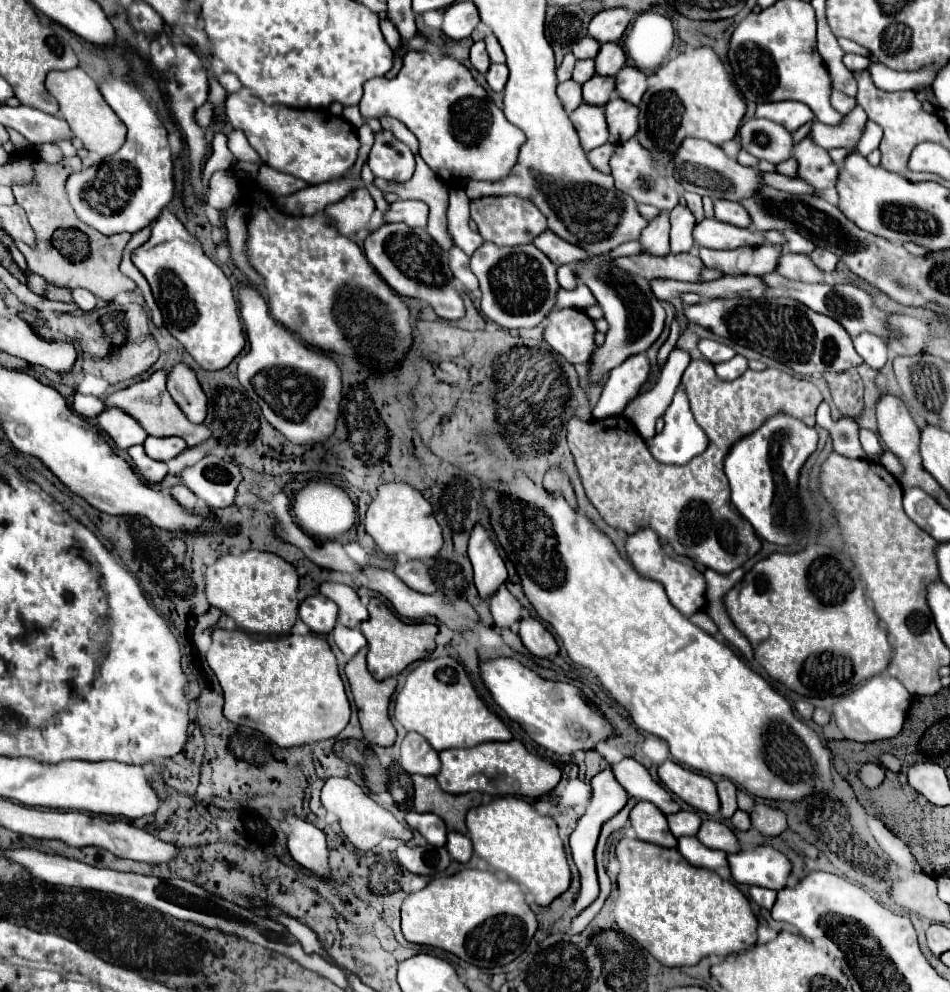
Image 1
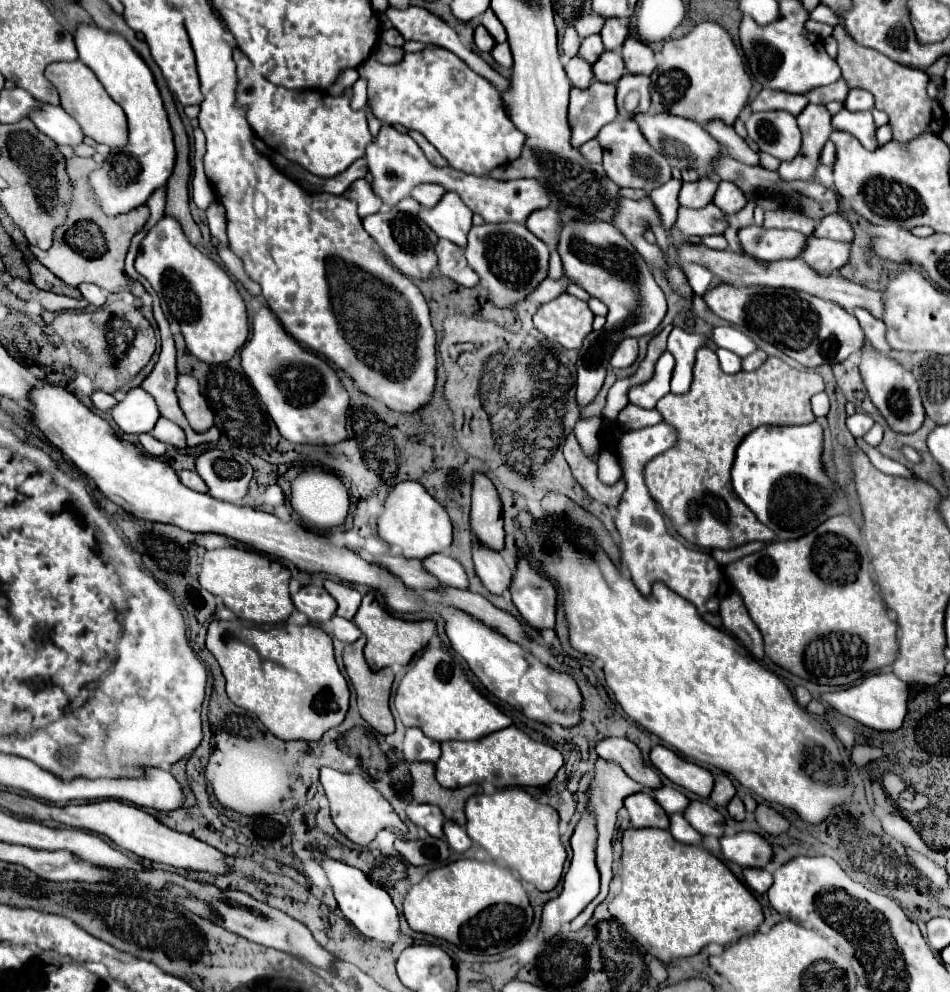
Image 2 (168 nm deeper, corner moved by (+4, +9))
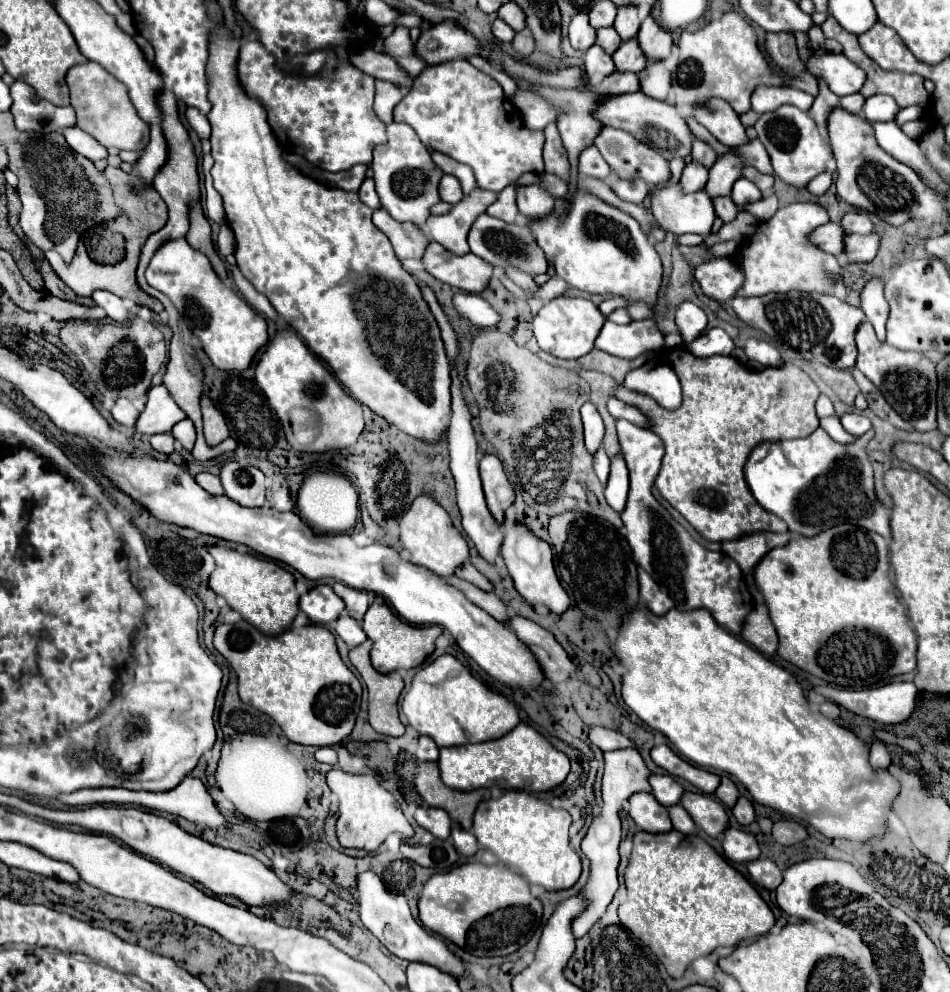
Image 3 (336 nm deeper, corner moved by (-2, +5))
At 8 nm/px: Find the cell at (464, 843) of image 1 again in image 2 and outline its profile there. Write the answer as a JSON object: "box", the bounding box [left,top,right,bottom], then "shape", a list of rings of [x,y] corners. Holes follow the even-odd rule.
{"box":[444,820,472,852],"shape":[[[450,820],[444,822],[444,834],[446,834],[450,848],[456,852],[466,852],[472,846],[472,840],[468,838],[466,830],[462,826],[458,826],[456,822],[450,822]]]}

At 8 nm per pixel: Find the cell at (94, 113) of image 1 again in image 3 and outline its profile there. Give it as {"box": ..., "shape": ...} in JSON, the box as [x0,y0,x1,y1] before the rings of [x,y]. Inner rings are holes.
{"box":[66,62,148,152],"shape":[[[96,62],[72,66],[68,70],[66,84],[70,88],[70,100],[72,108],[76,110],[78,128],[94,136],[102,146],[114,146],[118,150],[138,150],[138,152],[144,150],[144,146],[148,144],[148,126],[136,114],[124,84],[120,84]]]}

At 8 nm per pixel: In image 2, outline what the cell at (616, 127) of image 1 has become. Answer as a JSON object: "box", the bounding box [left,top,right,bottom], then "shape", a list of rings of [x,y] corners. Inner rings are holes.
{"box":[616,74,650,118],"shape":[[[624,74],[616,82],[618,88],[618,114],[632,118],[634,112],[648,112],[650,108],[650,76]]]}

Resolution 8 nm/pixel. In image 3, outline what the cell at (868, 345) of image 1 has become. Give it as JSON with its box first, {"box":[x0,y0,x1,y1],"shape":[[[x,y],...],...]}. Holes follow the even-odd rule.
{"box":[860,278,888,340],"shape":[[[872,278],[866,288],[860,294],[862,298],[862,310],[866,314],[866,320],[874,326],[878,340],[886,340],[886,320],[888,320],[888,302],[884,298],[884,282],[878,278]]]}

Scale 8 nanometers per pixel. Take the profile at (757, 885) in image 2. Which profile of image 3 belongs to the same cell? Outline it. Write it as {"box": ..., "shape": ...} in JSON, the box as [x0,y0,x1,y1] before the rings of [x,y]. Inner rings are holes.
{"box":[748,860,782,890],"shape":[[[754,860],[748,864],[748,874],[754,884],[766,888],[766,890],[776,890],[782,882],[782,872],[772,860]]]}

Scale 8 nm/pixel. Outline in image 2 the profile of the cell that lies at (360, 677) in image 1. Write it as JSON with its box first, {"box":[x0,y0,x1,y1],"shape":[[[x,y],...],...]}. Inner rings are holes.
{"box":[344,636,394,734],"shape":[[[362,636],[360,640],[356,640],[354,644],[348,644],[344,648],[344,666],[346,666],[346,672],[356,688],[356,694],[358,694],[358,710],[362,714],[362,718],[380,734],[392,734],[394,732],[394,718],[390,714],[390,708],[388,708],[388,698],[390,698],[390,688],[392,688],[392,682],[394,682],[394,674],[390,668],[382,668],[378,672],[372,672],[364,660],[364,644],[366,644],[366,638]]]}

